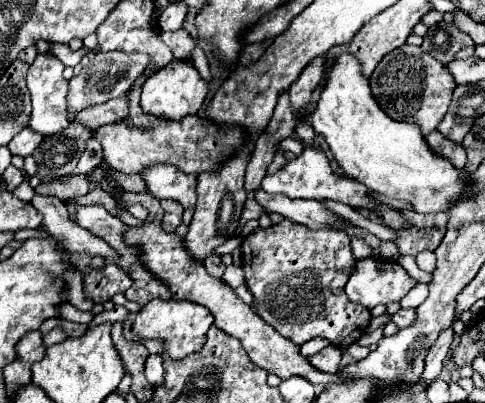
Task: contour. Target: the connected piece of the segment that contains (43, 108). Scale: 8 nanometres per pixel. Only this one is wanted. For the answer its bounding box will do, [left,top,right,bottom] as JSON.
[28,54,68,136]

